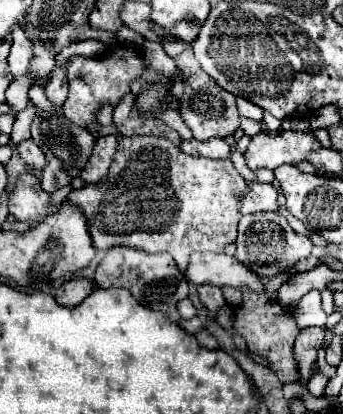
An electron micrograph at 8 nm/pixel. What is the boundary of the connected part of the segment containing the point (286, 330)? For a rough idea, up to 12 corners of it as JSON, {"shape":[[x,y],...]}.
{"shape":[[315,256],[242,289],[235,330],[269,360],[281,384],[300,379],[293,312],[277,302],[287,276],[319,266]]}

